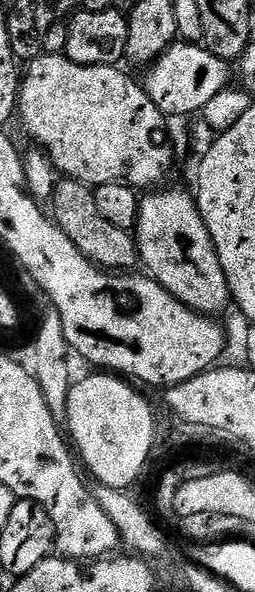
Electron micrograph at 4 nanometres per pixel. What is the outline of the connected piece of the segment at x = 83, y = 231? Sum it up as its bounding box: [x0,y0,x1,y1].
[51,178,139,270]

